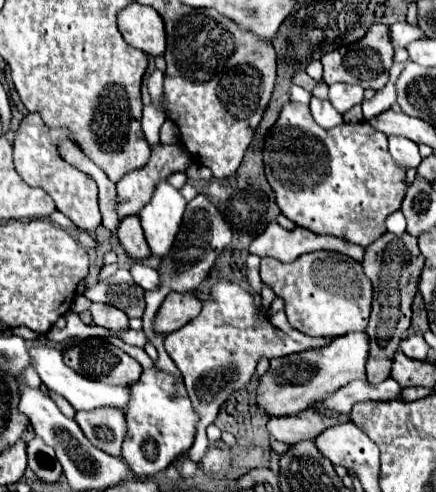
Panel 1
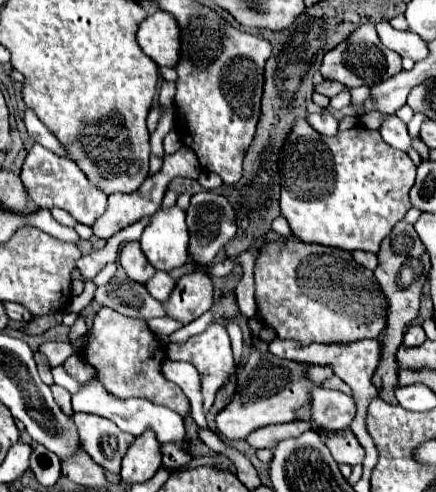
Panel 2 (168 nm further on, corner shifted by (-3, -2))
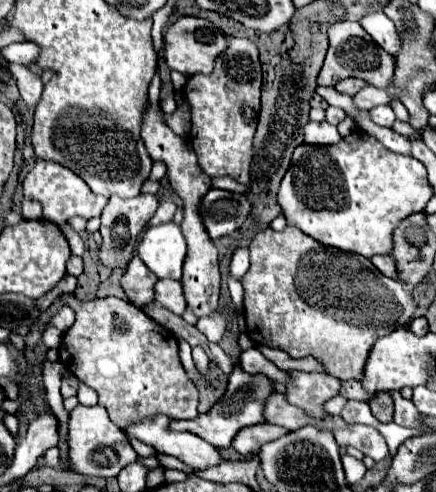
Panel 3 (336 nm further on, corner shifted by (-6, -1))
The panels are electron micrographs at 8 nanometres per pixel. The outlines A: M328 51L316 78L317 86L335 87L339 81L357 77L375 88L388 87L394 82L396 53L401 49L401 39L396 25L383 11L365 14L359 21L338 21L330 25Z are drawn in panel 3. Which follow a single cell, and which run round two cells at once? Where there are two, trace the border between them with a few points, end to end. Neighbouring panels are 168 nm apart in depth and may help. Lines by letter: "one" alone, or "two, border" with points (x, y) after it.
A: two, border (359, 21), (360, 25), (372, 39), (393, 56)

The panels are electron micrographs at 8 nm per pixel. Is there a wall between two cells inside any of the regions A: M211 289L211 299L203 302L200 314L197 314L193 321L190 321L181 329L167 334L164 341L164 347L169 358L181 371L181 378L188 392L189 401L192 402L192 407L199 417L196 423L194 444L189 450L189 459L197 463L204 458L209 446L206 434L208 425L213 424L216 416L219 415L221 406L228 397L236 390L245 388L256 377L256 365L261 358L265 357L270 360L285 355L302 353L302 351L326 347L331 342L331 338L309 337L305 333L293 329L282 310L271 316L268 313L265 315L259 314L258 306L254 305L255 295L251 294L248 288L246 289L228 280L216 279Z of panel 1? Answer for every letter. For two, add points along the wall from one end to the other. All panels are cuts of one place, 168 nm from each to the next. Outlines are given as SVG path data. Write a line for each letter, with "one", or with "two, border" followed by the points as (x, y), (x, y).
A: one

